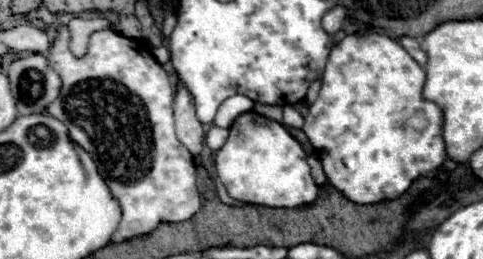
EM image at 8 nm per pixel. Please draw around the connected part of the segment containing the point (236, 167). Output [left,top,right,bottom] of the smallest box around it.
[215,112,319,208]

